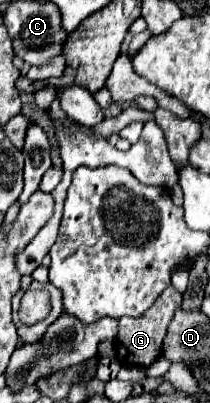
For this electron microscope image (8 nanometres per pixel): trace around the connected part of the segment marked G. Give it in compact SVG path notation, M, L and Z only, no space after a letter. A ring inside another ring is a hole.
M169 286L169 288L163 290L159 300L139 320L121 318L119 320L119 334L115 338L117 358L123 364L137 364L139 368L147 368L149 364L153 364L161 356L161 346L163 346L163 338L165 338L167 326L169 326L171 316L175 314L175 310L179 306L181 306L181 292L175 286Z

